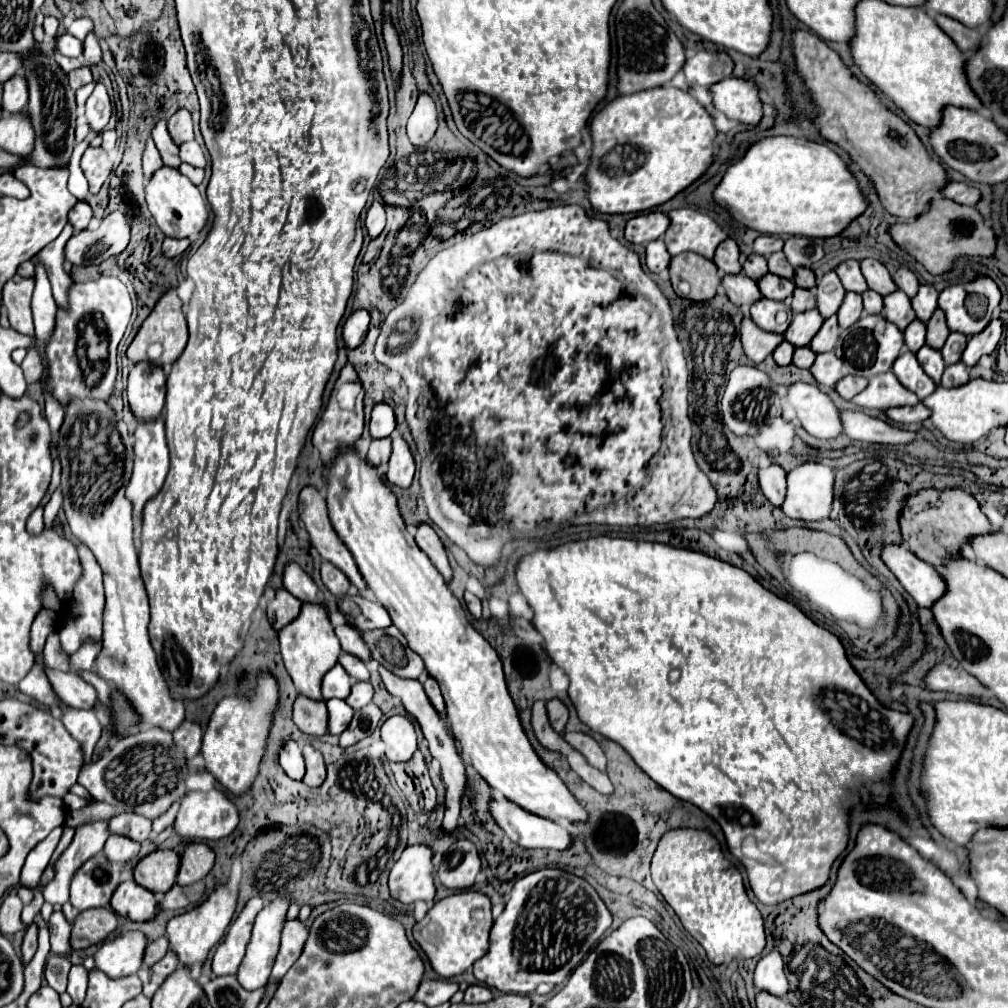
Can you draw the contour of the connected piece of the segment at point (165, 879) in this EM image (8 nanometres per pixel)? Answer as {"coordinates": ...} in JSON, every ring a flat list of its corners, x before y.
{"coordinates":[[158,849,146,855,134,867,134,879,138,885,150,889,152,893,166,893,176,883,176,875,180,871,180,851]]}

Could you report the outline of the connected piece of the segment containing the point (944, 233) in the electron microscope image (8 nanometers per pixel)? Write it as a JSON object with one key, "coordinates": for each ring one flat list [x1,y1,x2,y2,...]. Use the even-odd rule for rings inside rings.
{"coordinates":[[946,197,932,199,928,211,920,213,916,221,904,221,904,223,890,225,890,237,900,249,912,255,918,263,922,263,924,269,932,275,940,275,948,271,952,261,958,255,988,257,994,253,994,247,996,247,994,231,982,223,982,215,978,213,976,207,960,205]]}

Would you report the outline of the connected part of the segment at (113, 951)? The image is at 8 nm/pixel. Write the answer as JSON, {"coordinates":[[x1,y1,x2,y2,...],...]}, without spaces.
{"coordinates":[[138,931,108,939,94,953,96,969,112,979,132,975,142,965,144,947,146,947,146,937]]}

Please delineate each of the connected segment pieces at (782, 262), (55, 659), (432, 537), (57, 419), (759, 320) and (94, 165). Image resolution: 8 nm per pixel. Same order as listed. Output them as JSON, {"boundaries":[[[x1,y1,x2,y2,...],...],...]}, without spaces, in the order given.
{"boundaries":[[[782,251,772,253,772,255,768,257,768,267,770,267,770,273,780,275,780,277,786,277,786,279,792,279,792,275,794,275,792,265,786,261,786,257,784,257]],[[56,631,52,635,48,635,46,647,42,651,42,659,46,663,48,669,60,669,60,671,68,671,68,655,60,653,60,641]],[[420,523,418,529,416,529,416,543,418,543,418,547,428,555,428,559,432,561,432,565,442,573,442,577,444,577,446,581,450,581,452,569,450,569,450,565,448,565,444,545,442,545,440,537,436,535,436,531,434,531,430,525]],[[44,397,46,399,46,407,44,407,44,413,46,413,46,419,50,423,50,429,54,435,58,435,60,431,60,423,64,423,64,411,58,407,58,403,50,397]],[[758,299,752,309,750,309,750,315,752,315,752,321,764,329,764,331,770,331,770,333,784,333,788,323,780,325,776,323,776,313,778,311,788,311,786,303,780,303,780,301,772,301,772,299]],[[88,147,82,155,82,171,90,183,90,193,98,193,102,183,106,181,106,177,112,171,112,163,106,151,102,151,100,147]]]}

